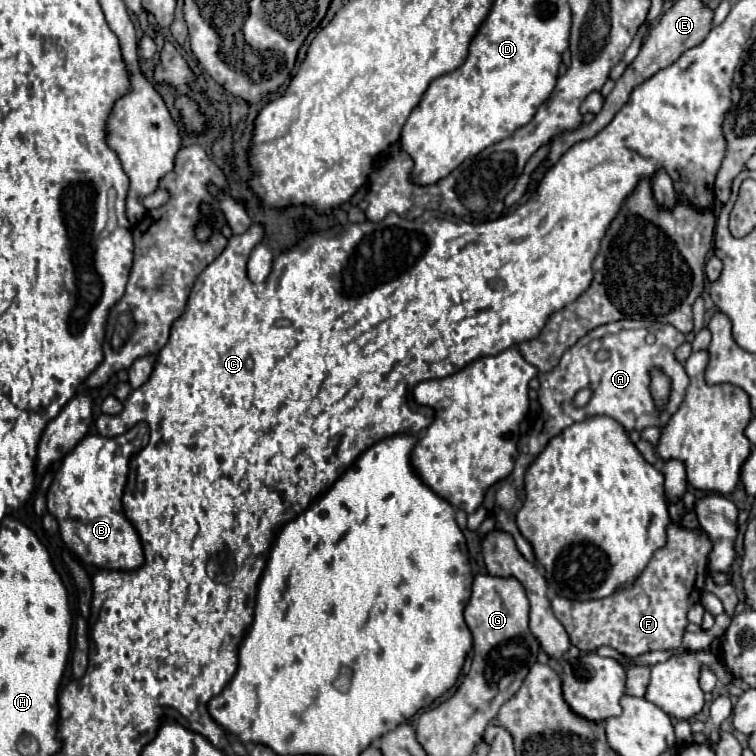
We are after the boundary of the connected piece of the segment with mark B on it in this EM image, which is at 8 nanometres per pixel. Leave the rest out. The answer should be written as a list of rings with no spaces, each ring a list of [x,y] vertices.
[[[138,422],[132,430],[106,438],[90,434],[64,458],[48,490],[48,512],[58,520],[64,544],[84,562],[108,570],[136,570],[144,562],[134,526],[124,516],[122,496],[128,482],[130,460],[148,444],[148,424]]]

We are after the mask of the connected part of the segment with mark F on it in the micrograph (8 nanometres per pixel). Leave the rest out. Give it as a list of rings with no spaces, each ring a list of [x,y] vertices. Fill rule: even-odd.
[[[682,500],[678,504],[670,504],[670,526],[668,526],[668,542],[662,550],[656,550],[646,570],[634,580],[632,586],[618,588],[614,594],[602,600],[568,600],[556,596],[552,600],[554,616],[566,628],[570,642],[584,652],[594,652],[600,646],[612,646],[626,656],[640,656],[652,650],[672,650],[682,644],[682,634],[688,626],[686,612],[692,604],[696,604],[704,592],[704,582],[708,574],[708,536],[702,530],[686,530],[678,526],[678,518],[684,514]]]

